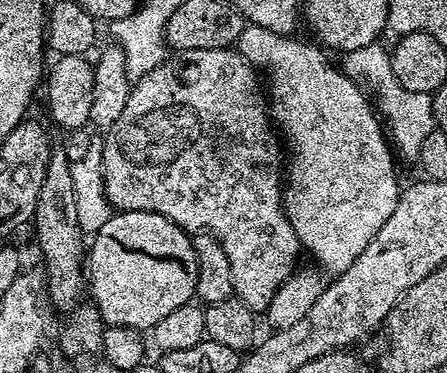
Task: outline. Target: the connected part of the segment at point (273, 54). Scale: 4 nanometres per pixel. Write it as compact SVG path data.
M246 24L235 46L237 52L263 74L269 115L287 150L287 176L283 181L283 204L287 219L295 231L300 248L304 252L306 249L327 275L324 277L317 269L298 268L277 288L277 294L263 311L263 317L269 320L268 328L273 331L292 327L303 319L303 315L307 315L307 311L311 311L315 299L319 299L325 290L327 278L335 278L347 271L347 267L351 267L351 263L363 255L363 247L375 239L379 227L391 219L391 211L395 211L399 196L397 175L393 171L395 157L370 98L358 82L342 73L334 62L332 65L316 44L308 45L295 38L293 35L279 37L258 25Z

